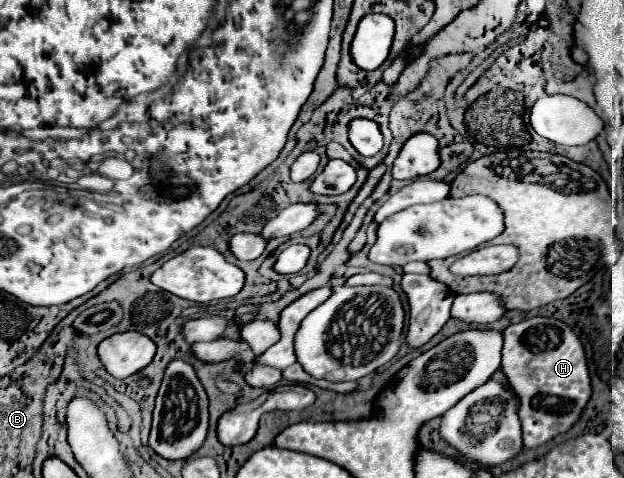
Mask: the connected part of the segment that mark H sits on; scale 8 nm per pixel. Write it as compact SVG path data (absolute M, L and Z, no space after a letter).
M532 317L526 321L520 321L516 325L510 325L504 329L504 349L502 349L502 371L514 389L514 393L520 399L520 425L522 425L522 439L526 447L538 447L558 433L568 431L580 411L584 409L586 401L590 399L590 377L588 377L588 365L584 357L584 347L580 339L574 335L574 331L552 317Z

